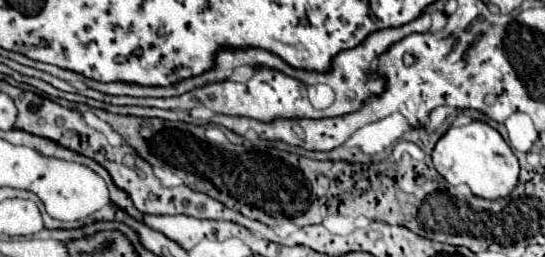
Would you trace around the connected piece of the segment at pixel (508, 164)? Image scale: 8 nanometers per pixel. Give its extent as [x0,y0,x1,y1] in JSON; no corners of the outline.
[431,120,519,200]

